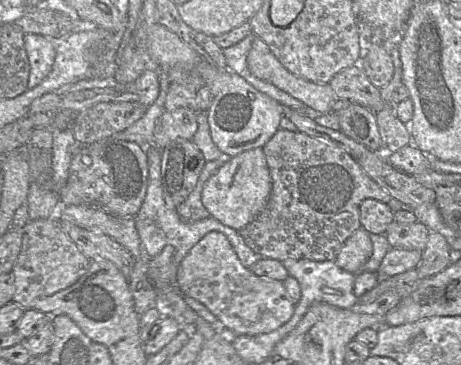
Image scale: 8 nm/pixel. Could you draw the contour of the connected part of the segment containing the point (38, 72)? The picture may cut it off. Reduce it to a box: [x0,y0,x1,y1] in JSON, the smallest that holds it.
[24,34,58,89]

